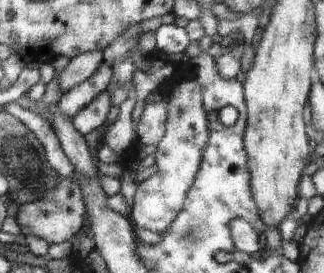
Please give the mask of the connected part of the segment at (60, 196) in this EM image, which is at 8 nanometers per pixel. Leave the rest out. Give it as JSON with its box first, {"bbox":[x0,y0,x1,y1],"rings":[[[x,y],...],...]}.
{"bbox":[17,179,87,245],"rings":[[[63,179],[62,183],[46,195],[46,199],[22,205],[17,214],[17,222],[25,236],[36,235],[50,241],[50,245],[72,241],[86,224],[87,203],[83,187],[76,180]]]}

